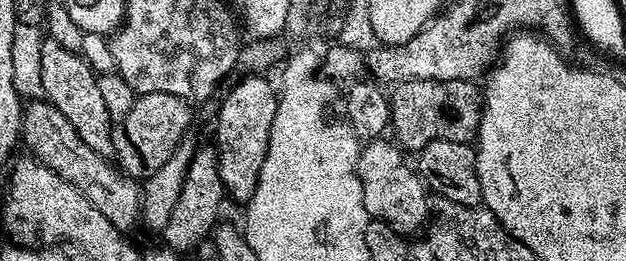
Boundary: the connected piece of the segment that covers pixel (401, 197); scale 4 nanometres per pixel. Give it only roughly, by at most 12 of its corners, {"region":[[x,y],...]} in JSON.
{"region":[[393,141],[361,147],[364,208],[410,236],[432,214],[428,187]]}

